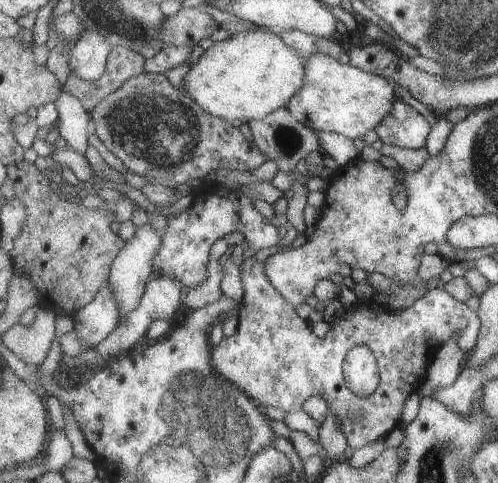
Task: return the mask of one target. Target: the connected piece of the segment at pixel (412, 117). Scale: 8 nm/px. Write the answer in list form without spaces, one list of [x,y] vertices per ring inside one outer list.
[[[395,100],[393,112],[376,128],[380,140],[399,148],[426,148],[432,126],[409,104]]]

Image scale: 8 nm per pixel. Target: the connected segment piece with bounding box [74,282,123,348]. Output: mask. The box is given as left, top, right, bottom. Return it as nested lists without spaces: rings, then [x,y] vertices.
[[[109,282],[91,304],[76,313],[74,330],[86,348],[95,348],[117,328],[123,312],[119,310],[115,288]]]

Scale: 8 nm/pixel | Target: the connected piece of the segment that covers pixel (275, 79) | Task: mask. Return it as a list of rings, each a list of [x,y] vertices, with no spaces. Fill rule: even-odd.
[[[260,27],[259,30],[230,34],[229,37],[204,51],[199,60],[185,76],[185,91],[205,112],[229,122],[240,120],[261,120],[281,107],[287,107],[289,100],[305,86],[305,60],[295,49],[287,46],[280,35]]]

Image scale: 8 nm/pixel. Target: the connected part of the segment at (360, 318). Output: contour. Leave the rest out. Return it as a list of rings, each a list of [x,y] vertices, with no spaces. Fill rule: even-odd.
[[[246,256],[241,269],[241,278],[245,286],[245,298],[236,311],[240,318],[239,330],[233,336],[225,337],[217,347],[212,348],[213,366],[217,372],[223,374],[227,380],[241,386],[246,394],[256,401],[260,406],[279,407],[289,412],[301,410],[307,398],[311,396],[322,396],[327,402],[327,408],[337,414],[337,424],[345,432],[348,443],[353,449],[363,448],[375,440],[386,438],[387,434],[397,427],[405,402],[411,394],[415,394],[426,381],[431,360],[438,350],[437,346],[431,344],[435,340],[441,347],[452,338],[459,344],[459,348],[469,354],[475,350],[481,334],[482,320],[466,302],[457,300],[447,292],[447,289],[432,289],[427,291],[423,298],[419,298],[413,306],[403,308],[399,312],[389,312],[381,304],[372,301],[357,303],[344,310],[331,322],[331,330],[324,337],[318,337],[310,327],[311,322],[306,321],[297,314],[296,306],[271,282],[265,270],[265,261],[257,260],[255,257]],[[355,346],[369,346],[379,356],[379,368],[381,369],[381,380],[377,390],[371,396],[363,398],[357,396],[347,384],[343,362],[345,356]]]

